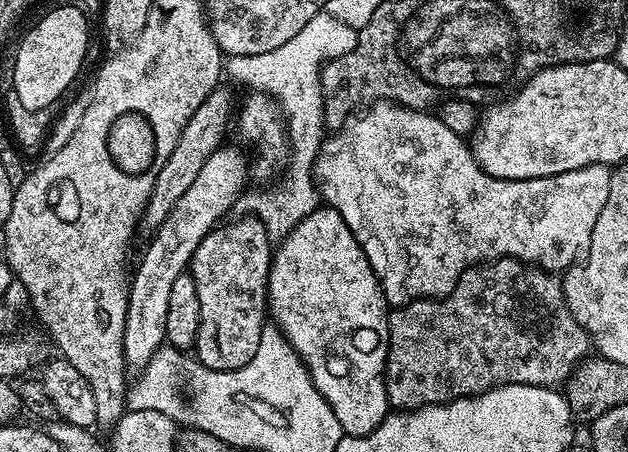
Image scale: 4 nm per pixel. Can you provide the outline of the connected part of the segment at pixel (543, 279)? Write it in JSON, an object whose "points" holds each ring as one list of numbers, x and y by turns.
{"points":[[490,260,465,271,455,290,446,296,412,300,390,311,389,353,385,363,387,398,394,409,408,410,428,404,447,404,460,396,475,396,498,384,538,384,540,388,553,388,568,381,575,365,590,348,590,338,569,312,561,281,554,273,534,268,522,260]]}

